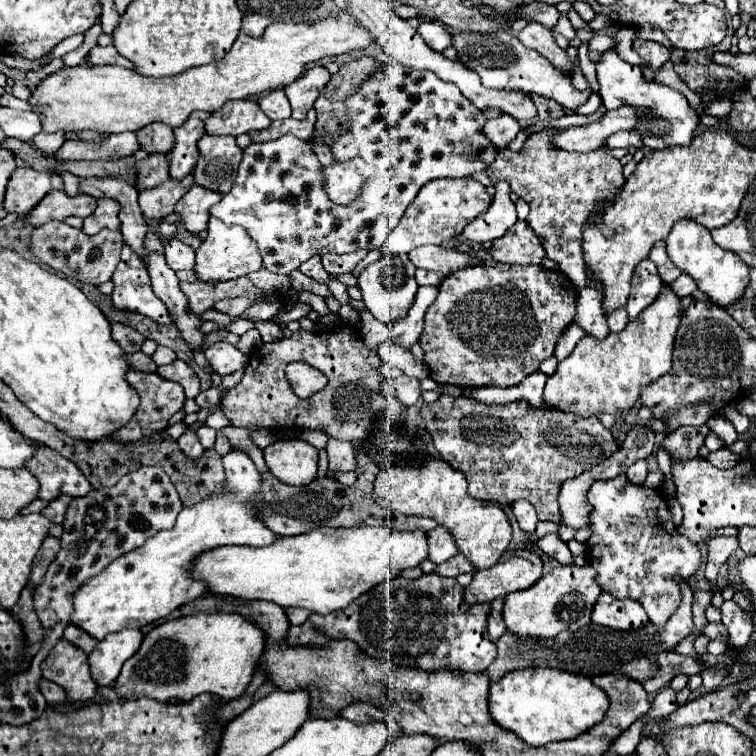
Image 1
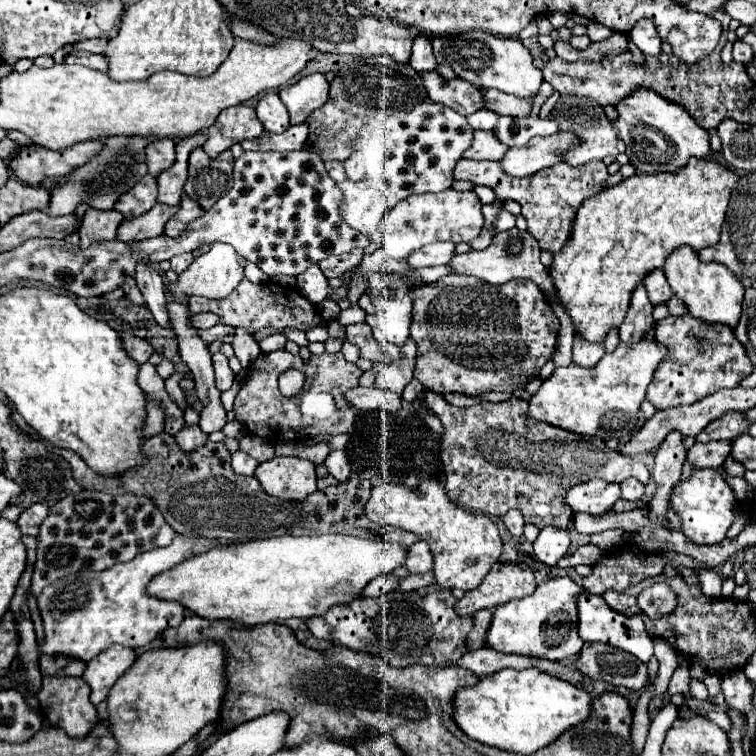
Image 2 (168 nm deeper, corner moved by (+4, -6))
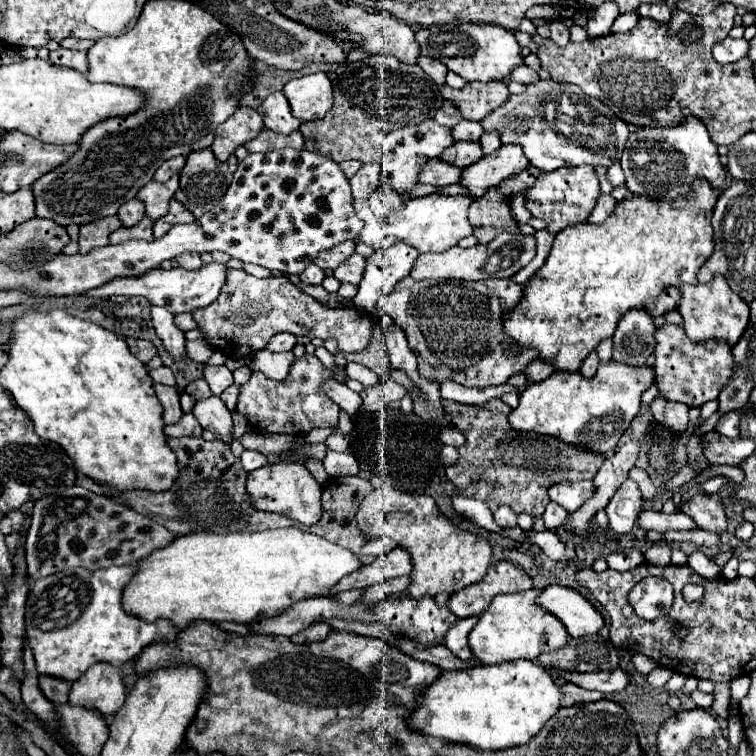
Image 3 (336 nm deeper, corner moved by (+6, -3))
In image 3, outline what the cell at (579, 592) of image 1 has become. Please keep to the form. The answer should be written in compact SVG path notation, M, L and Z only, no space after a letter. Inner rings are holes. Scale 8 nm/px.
M538 589L512 593L512 595L496 595L490 603L490 607L478 617L476 627L468 635L468 645L472 649L472 655L482 665L494 665L500 661L512 661L512 659L528 659L534 661L544 651L554 651L566 645L568 633L564 625L538 607L534 603L538 595Z

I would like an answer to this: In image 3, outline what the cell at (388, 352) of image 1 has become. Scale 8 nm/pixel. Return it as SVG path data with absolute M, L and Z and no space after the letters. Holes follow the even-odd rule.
M230 269L220 297L198 311L192 313L198 329L202 331L202 341L212 349L224 351L226 357L244 359L254 351L260 351L268 345L270 337L276 333L292 333L296 337L320 337L336 339L338 349L346 353L360 351L368 347L372 337L373 323L368 313L356 307L328 307L316 299L304 295L290 279L286 277L268 277L256 279L242 269Z

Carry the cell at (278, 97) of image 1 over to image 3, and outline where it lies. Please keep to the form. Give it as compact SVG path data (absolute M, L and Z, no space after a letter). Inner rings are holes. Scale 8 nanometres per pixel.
M278 91L272 93L264 99L264 103L256 109L260 113L260 117L264 119L264 125L268 129L272 129L274 133L282 133L282 135L290 135L292 131L296 131L302 121L296 119L290 111L290 105L286 101L286 97Z

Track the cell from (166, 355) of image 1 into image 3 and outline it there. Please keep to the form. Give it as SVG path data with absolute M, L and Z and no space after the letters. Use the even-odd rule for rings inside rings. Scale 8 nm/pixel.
M160 367L160 369L152 369L150 377L154 379L154 383L162 383L162 385L174 385L174 373L168 367Z

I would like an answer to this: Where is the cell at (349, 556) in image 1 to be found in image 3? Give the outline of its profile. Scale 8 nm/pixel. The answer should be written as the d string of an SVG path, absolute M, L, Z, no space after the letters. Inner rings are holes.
M286 527L286 529L272 529L272 531L256 531L256 533L188 533L184 537L176 537L172 541L172 545L166 545L164 549L156 549L156 553L150 553L148 557L136 561L136 577L132 577L132 581L128 583L128 587L124 587L124 611L132 613L134 617L140 617L140 621L156 621L156 617L164 617L168 621L172 621L172 625L176 627L176 631L186 629L190 623L194 621L236 621L236 623L250 623L252 619L256 619L260 613L266 615L276 615L278 611L282 611L284 607L300 601L300 599L310 599L310 597L318 597L324 595L330 587L334 587L342 577L346 577L348 573L360 569L360 561L358 555L354 555L352 551L326 541L324 537L312 535L312 533L302 533L298 527Z

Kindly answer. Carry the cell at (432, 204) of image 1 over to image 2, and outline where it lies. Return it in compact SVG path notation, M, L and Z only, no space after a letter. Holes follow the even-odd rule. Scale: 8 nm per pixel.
M448 188L446 192L424 192L402 200L392 212L380 222L382 248L390 258L406 258L410 252L434 242L434 240L456 240L470 242L480 234L484 226L482 202L474 192L458 192Z

